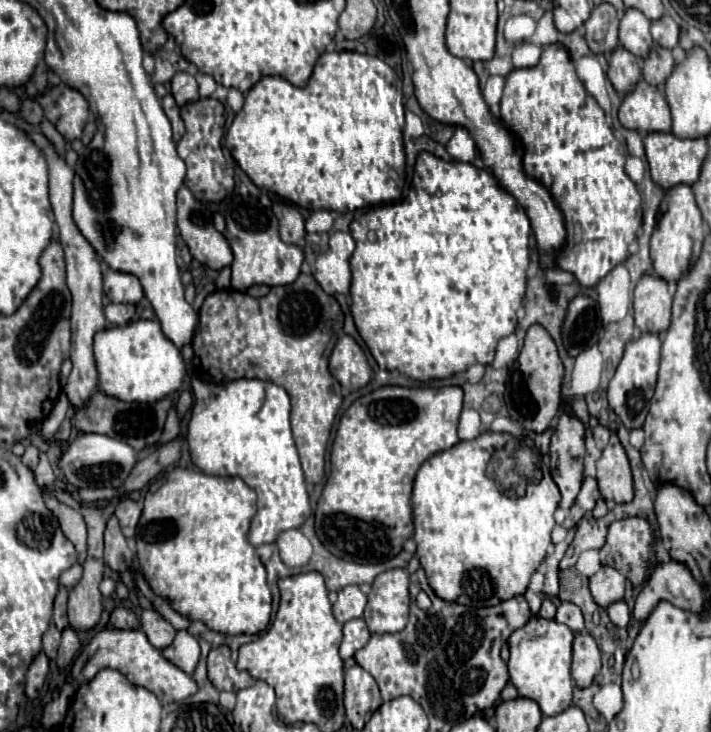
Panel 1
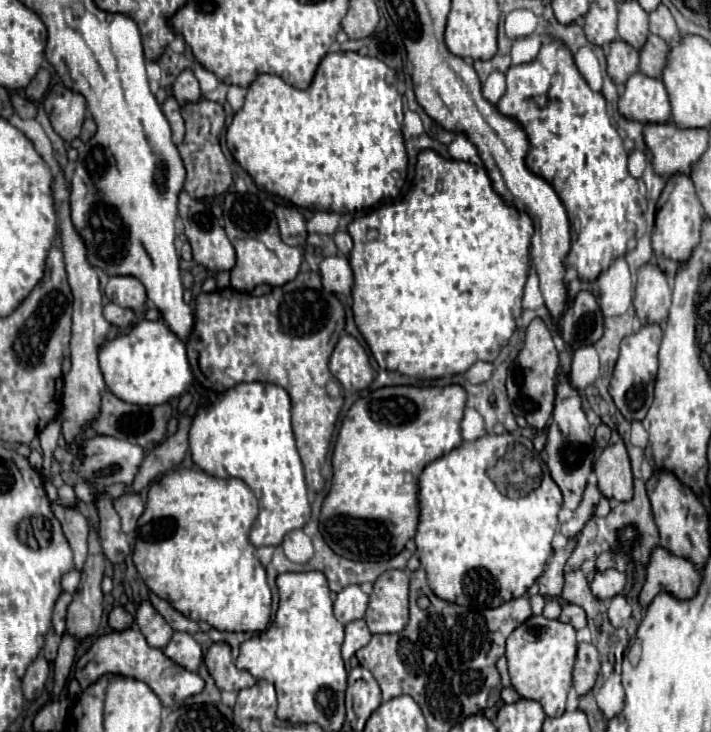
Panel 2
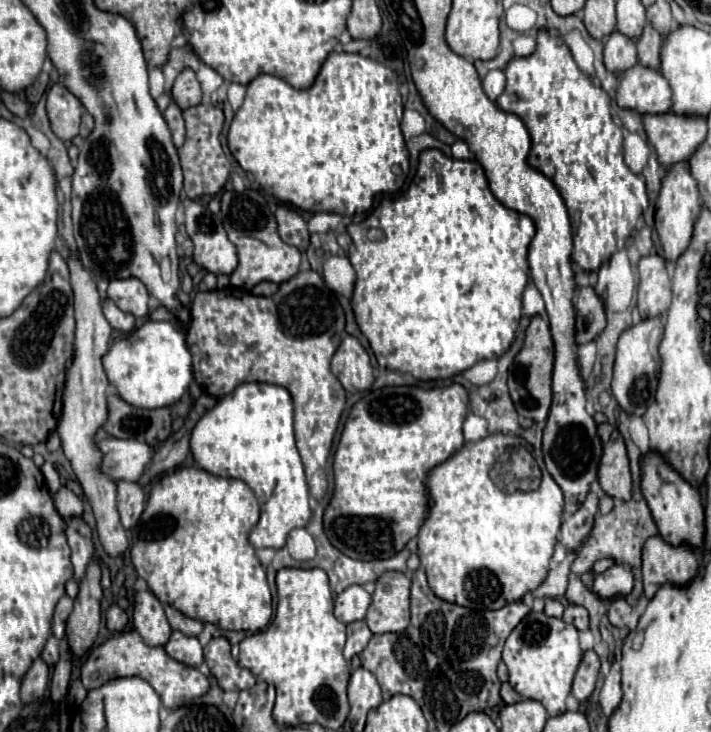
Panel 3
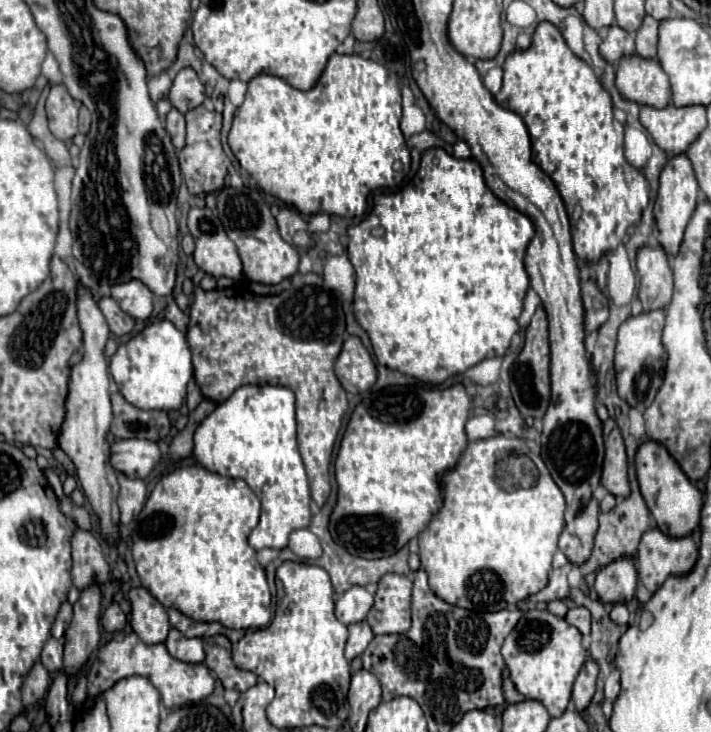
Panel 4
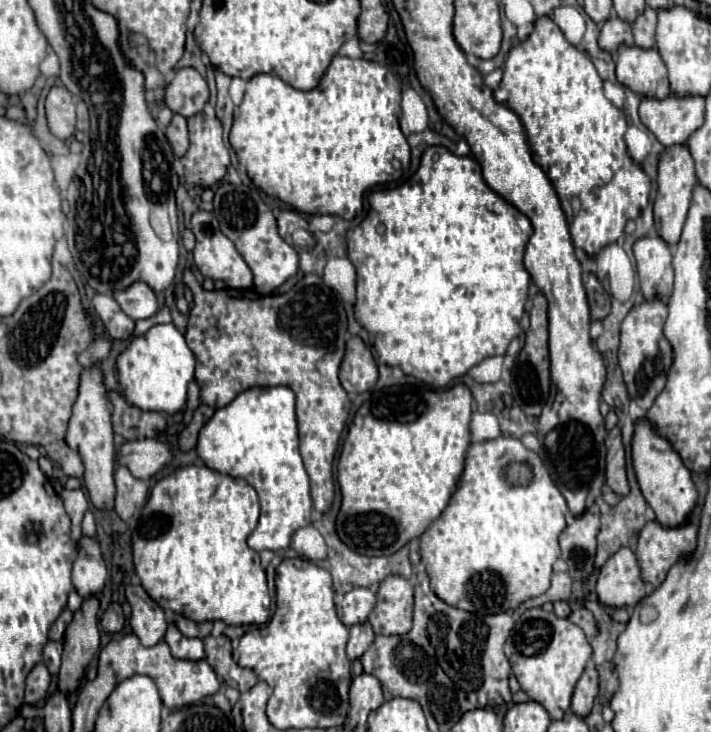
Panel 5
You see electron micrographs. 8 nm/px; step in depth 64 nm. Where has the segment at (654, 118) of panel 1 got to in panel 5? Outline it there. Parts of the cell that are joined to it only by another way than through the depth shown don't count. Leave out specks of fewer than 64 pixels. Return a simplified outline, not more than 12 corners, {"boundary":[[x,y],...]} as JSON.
{"boundary":[[620,46],[616,78],[648,98],[670,94],[658,50]]}

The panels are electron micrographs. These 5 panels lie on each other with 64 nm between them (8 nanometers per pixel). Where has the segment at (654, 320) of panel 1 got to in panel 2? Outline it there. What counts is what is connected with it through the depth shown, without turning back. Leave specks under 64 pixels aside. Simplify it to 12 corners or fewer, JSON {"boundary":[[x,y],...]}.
{"boundary":[[656,264],[638,270],[634,308],[642,326],[668,318],[672,290]]}

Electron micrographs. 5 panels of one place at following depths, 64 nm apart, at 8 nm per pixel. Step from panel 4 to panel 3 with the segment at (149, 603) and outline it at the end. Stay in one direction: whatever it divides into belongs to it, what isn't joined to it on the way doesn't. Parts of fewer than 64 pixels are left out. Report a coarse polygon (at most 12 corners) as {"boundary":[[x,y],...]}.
{"boundary":[[138,592],[134,628],[148,646],[164,646],[172,628],[152,592]]}

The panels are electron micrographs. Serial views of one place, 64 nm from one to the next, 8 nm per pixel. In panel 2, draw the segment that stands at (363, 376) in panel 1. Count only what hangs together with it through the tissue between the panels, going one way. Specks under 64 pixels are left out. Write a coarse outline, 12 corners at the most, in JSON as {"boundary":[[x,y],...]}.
{"boundary":[[344,334],[330,356],[330,372],[344,390],[370,386],[368,354]]}

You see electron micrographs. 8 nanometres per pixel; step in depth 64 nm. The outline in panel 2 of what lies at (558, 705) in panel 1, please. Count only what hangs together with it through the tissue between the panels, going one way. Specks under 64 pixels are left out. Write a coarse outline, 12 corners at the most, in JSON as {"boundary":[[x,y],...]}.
{"boundary":[[530,616],[506,640],[512,686],[566,710],[576,630]]}

